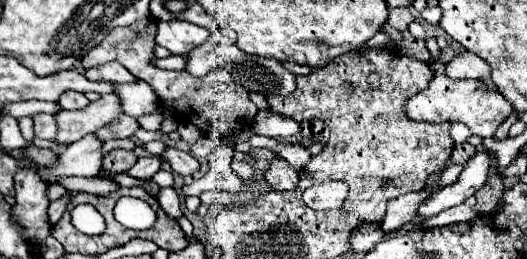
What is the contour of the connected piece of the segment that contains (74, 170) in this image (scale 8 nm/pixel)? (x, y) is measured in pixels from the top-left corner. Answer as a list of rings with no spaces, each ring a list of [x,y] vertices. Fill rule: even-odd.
[[[89,134],[73,142],[63,154],[57,154],[57,162],[37,170],[49,184],[57,184],[65,176],[97,176],[101,172],[101,142]]]

